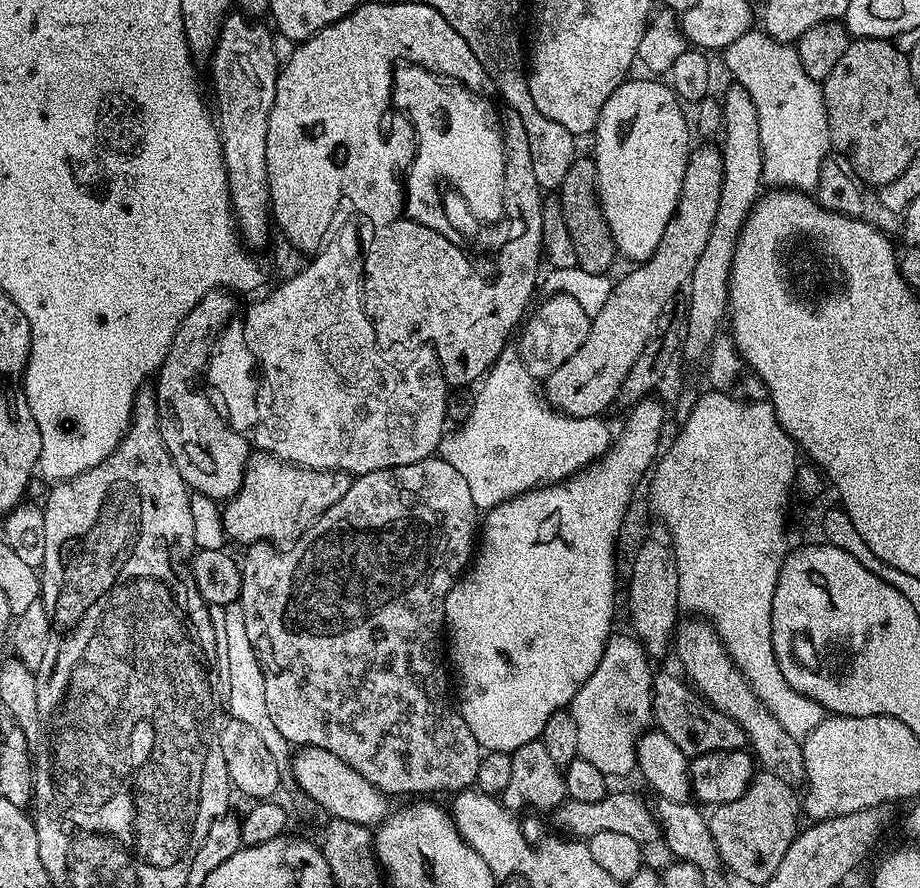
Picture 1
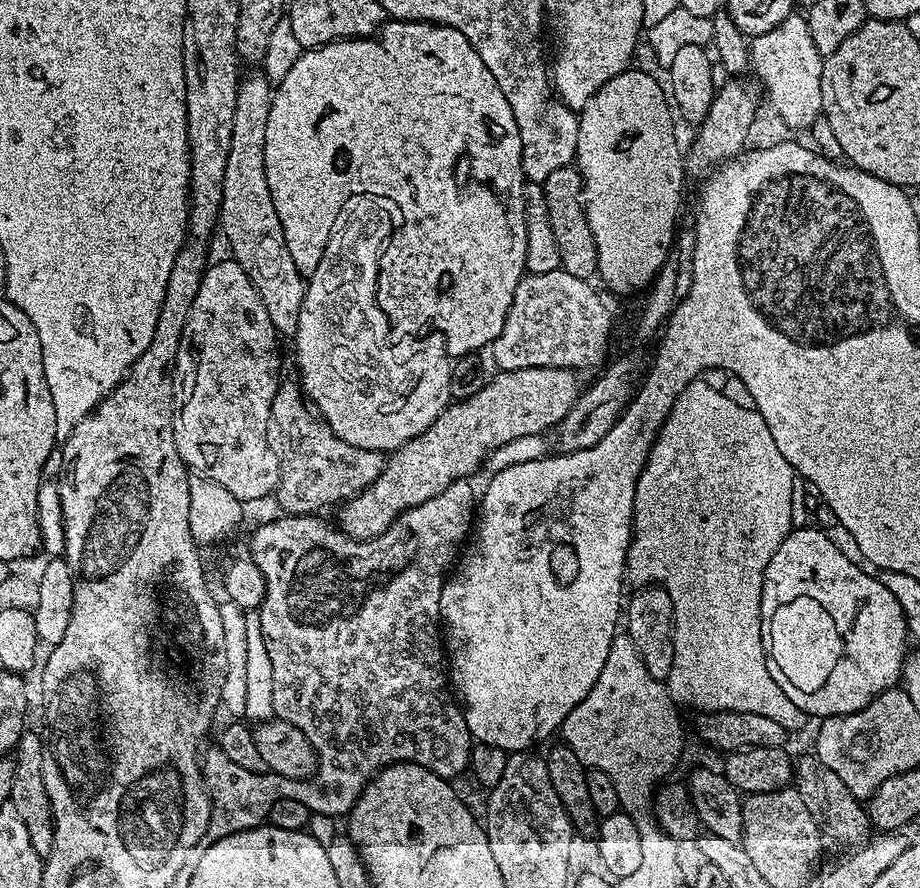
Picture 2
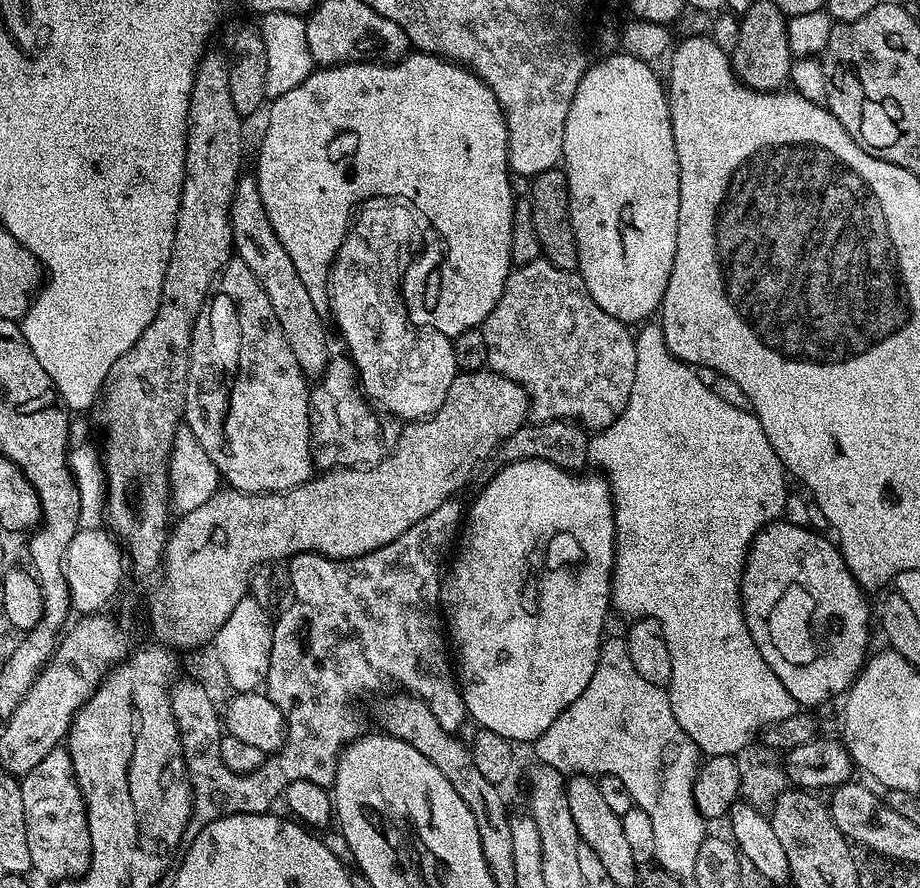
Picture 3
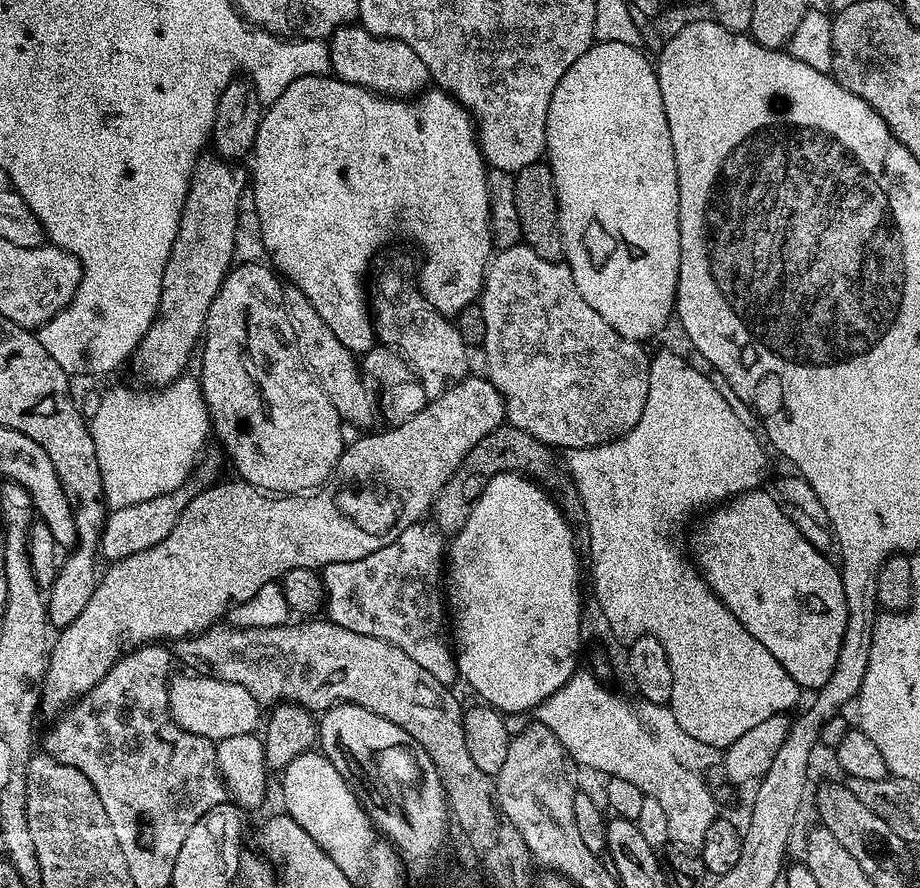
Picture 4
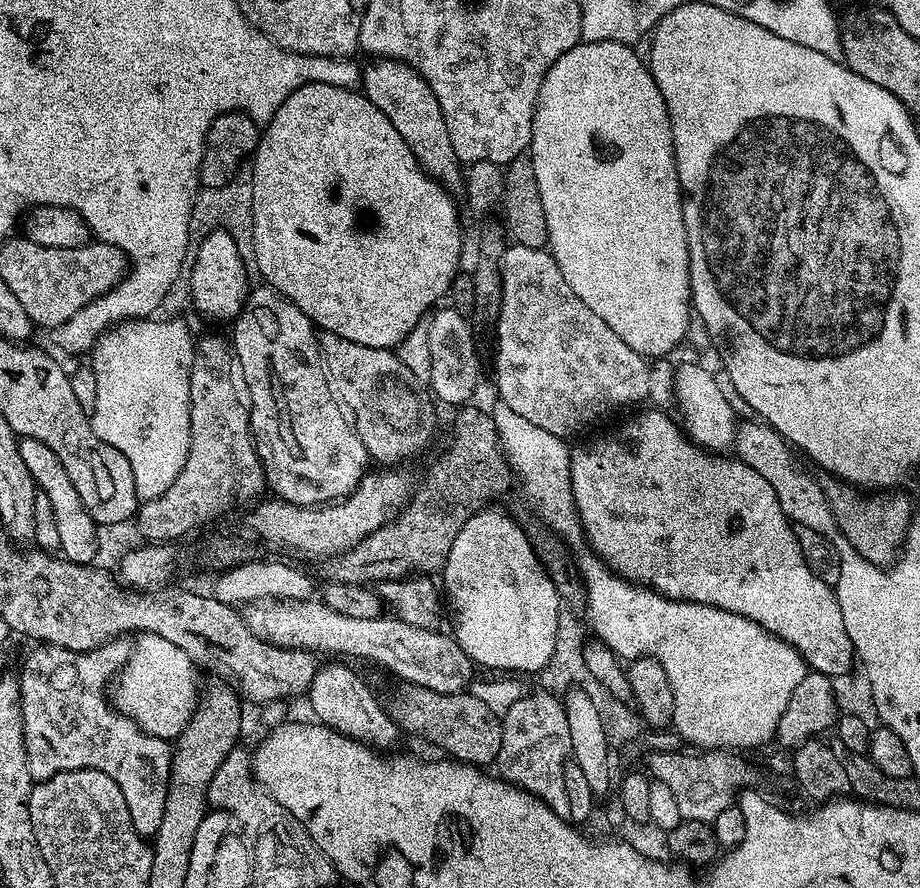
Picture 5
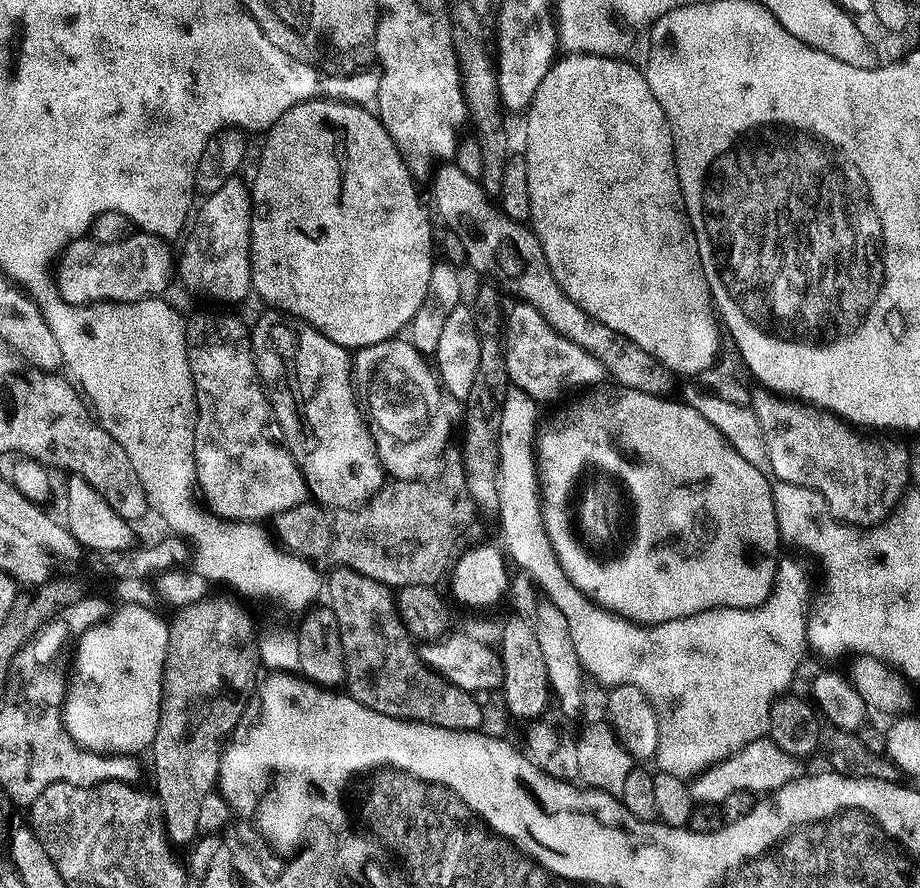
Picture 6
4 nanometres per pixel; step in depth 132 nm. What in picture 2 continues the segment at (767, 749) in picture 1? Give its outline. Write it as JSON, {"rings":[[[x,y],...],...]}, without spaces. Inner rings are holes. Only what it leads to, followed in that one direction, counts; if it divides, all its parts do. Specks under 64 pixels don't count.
{"rings":[[[808,754],[795,761],[794,787],[802,802],[806,802],[806,810],[810,810],[816,823],[829,837],[832,835],[834,839],[841,840],[844,844],[852,844],[851,846],[863,845],[869,839],[867,807],[854,794],[850,794],[842,778],[838,778],[838,774],[830,770],[830,766],[822,764],[815,754]]]}

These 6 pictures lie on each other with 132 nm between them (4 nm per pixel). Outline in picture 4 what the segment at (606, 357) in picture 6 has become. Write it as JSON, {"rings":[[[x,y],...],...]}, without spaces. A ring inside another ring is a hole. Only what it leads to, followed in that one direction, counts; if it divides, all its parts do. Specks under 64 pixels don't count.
{"rings":[[[353,22],[334,30],[327,46],[332,63],[331,75],[342,82],[357,84],[369,92],[393,98],[412,98],[429,87],[426,62],[422,62],[406,42],[370,34],[370,30],[360,27],[359,23]]]}

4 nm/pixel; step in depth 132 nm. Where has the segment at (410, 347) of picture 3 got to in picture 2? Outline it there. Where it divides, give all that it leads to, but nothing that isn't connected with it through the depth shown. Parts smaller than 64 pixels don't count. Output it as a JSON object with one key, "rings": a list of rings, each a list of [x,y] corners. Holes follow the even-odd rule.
{"rings":[[[359,194],[346,201],[334,222],[334,230],[330,234],[330,242],[326,242],[318,270],[307,277],[294,337],[296,368],[300,371],[298,384],[312,407],[323,416],[333,434],[342,438],[342,442],[385,454],[395,452],[410,442],[410,438],[422,434],[422,430],[426,430],[452,400],[446,358],[438,336],[428,340],[428,354],[416,354],[418,362],[414,362],[414,372],[398,368],[392,354],[386,350],[386,324],[378,311],[376,279],[380,256],[394,231],[392,219],[395,221],[397,216],[397,204],[387,196]]]}

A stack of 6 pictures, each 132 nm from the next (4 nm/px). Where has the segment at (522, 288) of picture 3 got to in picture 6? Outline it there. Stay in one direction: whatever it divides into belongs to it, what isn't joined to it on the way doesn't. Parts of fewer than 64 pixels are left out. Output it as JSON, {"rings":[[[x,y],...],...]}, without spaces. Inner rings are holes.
{"rings":[[[523,302],[513,303],[513,308],[510,307],[506,312],[506,327],[504,329],[504,349],[506,350],[506,370],[508,371],[508,378],[511,384],[511,387],[521,388],[524,391],[525,396],[528,396],[531,400],[539,402],[541,405],[548,404],[551,400],[556,400],[559,398],[563,392],[572,392],[575,388],[584,388],[587,389],[589,386],[596,386],[600,379],[605,379],[606,373],[604,367],[598,362],[598,358],[594,358],[594,354],[590,354],[578,346],[574,342],[570,342],[570,338],[566,338],[562,334],[558,334],[558,330],[554,330],[554,326],[550,326],[550,322],[546,322],[546,318],[542,318],[542,314],[538,314],[538,310],[534,310],[534,306],[525,304]]]}

